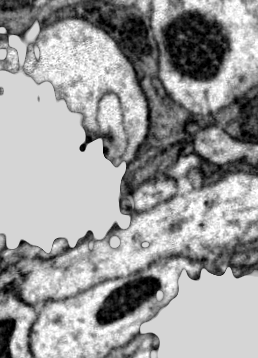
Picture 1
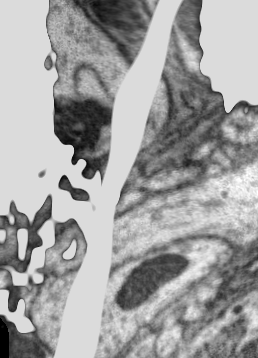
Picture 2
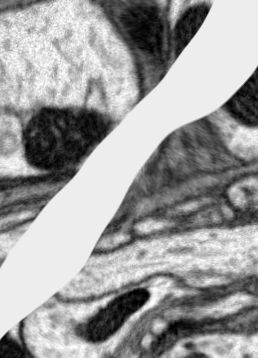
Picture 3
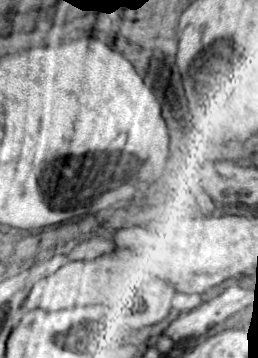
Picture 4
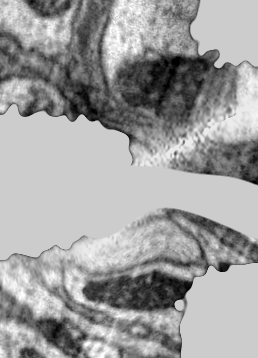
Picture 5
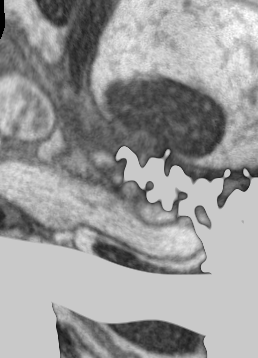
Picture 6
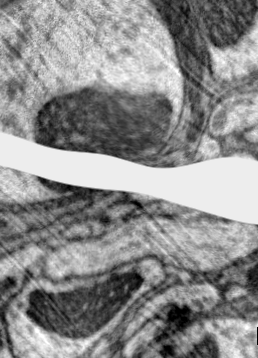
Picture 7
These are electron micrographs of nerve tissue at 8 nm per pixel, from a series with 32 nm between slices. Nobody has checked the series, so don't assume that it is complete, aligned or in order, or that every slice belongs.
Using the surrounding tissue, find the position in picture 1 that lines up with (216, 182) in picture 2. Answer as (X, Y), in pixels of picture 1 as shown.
(183, 201)

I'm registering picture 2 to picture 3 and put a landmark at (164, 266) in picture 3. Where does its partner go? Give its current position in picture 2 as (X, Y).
(196, 227)

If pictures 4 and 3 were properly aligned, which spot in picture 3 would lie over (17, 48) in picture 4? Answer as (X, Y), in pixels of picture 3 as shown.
(20, 1)

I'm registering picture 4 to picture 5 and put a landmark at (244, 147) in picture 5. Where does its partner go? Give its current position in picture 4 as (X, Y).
(5, 229)

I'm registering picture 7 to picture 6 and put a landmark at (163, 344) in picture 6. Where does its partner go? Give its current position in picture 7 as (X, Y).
(72, 326)

